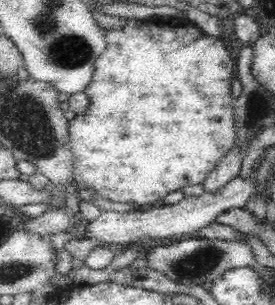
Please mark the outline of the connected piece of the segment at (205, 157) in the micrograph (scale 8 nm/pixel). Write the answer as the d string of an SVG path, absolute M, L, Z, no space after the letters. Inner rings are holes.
M151 16L138 19L136 24L130 22L120 28L108 28L104 35L107 38L107 48L95 60L92 78L83 90L89 98L87 109L69 121L69 148L73 154L73 179L78 188L95 190L99 198L112 202L133 204L138 209L159 205L167 194L183 189L189 185L201 184L208 173L219 163L219 160L233 147L235 141L235 117L233 116L230 74L233 61L229 59L224 42L218 37L208 36L198 25L189 19L177 17Z

